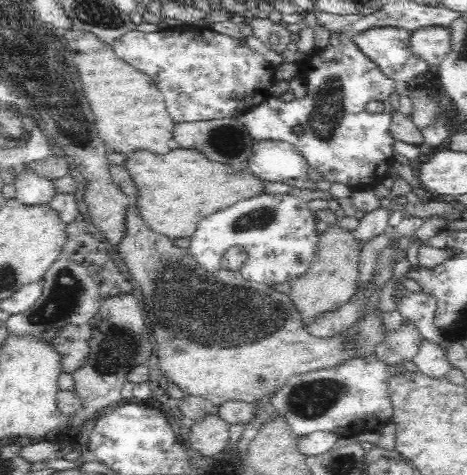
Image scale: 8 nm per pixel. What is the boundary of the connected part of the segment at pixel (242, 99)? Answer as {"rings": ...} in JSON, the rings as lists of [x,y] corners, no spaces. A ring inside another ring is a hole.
{"rings":[[[183,24],[168,27],[157,33],[156,31],[141,33],[133,30],[118,37],[111,47],[118,59],[134,68],[136,72],[152,79],[160,95],[164,97],[164,107],[174,123],[224,119],[252,111],[260,103],[264,103],[265,99],[272,97],[270,89],[276,83],[276,66],[265,61],[256,49],[248,47],[244,41],[216,33],[210,27]]]}

